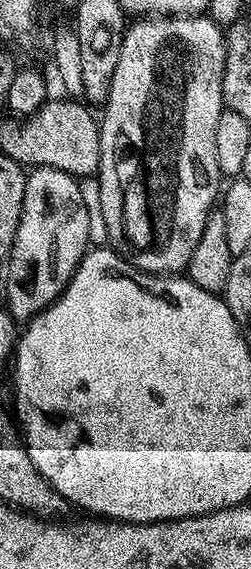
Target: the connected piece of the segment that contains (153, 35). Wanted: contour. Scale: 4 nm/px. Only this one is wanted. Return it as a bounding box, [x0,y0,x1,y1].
[99,16,227,276]

